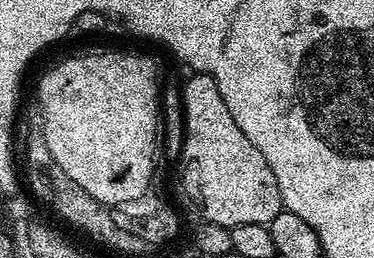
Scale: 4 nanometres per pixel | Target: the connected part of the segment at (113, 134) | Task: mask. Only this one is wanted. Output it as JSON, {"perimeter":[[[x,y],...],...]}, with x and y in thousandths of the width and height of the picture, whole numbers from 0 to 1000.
{"perimeter":[[[278,198],[270,213],[203,213],[195,229],[171,229],[152,260],[139,260],[118,291],[118,554],[139,578],[144,624],[166,640],[166,671],[198,702],[241,764],[291,806],[310,810],[318,787],[353,787],[361,771],[382,764],[406,725],[406,686],[417,647],[417,539],[422,554],[422,465],[433,446],[433,337],[417,326],[417,260],[385,213],[350,213],[342,198]]]}

